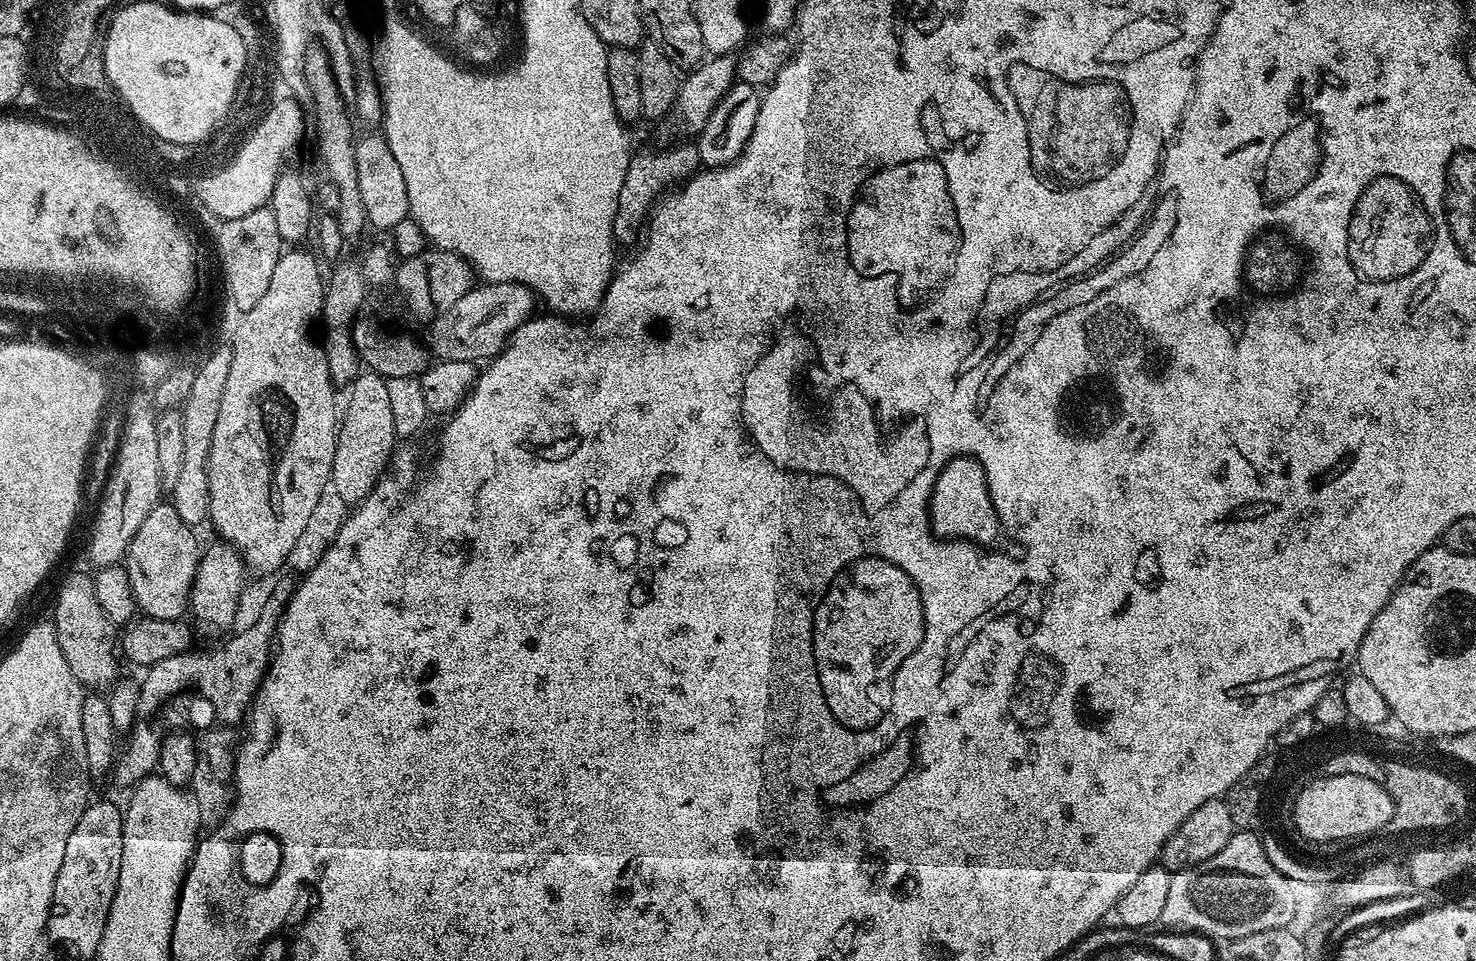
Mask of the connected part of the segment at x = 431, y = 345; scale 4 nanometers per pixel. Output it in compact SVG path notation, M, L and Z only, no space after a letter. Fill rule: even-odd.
M514 282L477 283L450 310L438 314L436 319L427 325L427 347L436 360L450 362L487 362L497 356L511 340L512 335L533 315L532 289Z

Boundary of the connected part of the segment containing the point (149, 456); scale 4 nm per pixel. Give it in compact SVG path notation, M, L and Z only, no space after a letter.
M136 412L132 424L124 423L120 447L108 476L98 507L96 521L92 524L92 537L88 540L88 556L97 569L121 563L127 557L128 547L138 534L138 526L146 522L146 514L161 503L160 467L158 466L158 430L156 420L148 420L144 412Z

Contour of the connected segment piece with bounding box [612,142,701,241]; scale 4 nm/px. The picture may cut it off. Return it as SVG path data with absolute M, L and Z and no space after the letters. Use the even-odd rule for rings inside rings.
M676 142L676 143L684 143L684 144L676 144L673 146L673 148L656 148L653 150L653 152L637 151L635 153L635 155L633 155L632 160L628 163L628 169L626 170L626 178L622 182L622 190L618 194L618 210L616 211L616 217L614 218L614 224L612 226L612 234L613 234L613 237L615 237L615 239L617 241L634 239L636 236L636 231L638 231L639 228L641 231L641 229L643 229L645 227L646 221L647 221L656 201L660 199L660 197L661 197L662 193L665 191L665 189L667 189L669 186L683 185L684 181L689 180L692 176L695 176L698 169L701 167L700 155L698 154L698 150L696 149L695 143L692 143L692 142Z

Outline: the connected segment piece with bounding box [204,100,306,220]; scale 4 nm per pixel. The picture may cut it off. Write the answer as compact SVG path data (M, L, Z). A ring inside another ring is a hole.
M295 100L273 108L271 116L268 116L263 127L259 128L259 132L252 136L251 143L244 147L243 153L231 168L221 172L215 179L208 180L209 185L205 185L204 196L211 207L222 212L222 219L232 219L241 217L242 214L250 214L250 210L258 210L271 201L272 192L276 188L276 180L285 167L284 159L292 151L299 149L302 144L297 137L302 135L300 120L306 116L306 112L300 106Z

